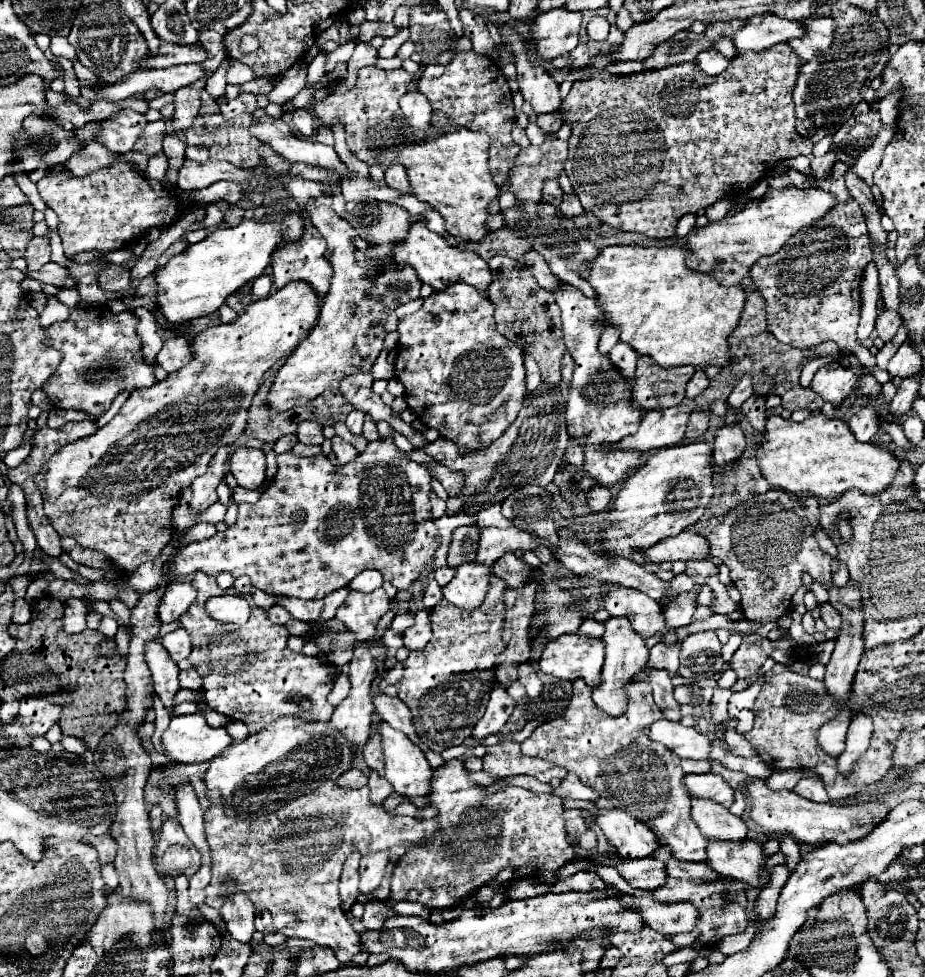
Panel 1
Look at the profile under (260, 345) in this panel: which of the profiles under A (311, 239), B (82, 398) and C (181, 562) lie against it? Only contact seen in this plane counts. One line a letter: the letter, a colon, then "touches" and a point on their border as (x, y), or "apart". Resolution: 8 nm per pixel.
A: touches (304, 282)
B: touches (145, 387)
C: touches (140, 565)

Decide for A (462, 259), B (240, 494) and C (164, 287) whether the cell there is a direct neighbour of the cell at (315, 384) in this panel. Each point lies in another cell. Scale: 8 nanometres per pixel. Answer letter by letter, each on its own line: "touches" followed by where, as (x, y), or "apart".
A: touches (412, 268)
B: apart
C: touches (302, 210)

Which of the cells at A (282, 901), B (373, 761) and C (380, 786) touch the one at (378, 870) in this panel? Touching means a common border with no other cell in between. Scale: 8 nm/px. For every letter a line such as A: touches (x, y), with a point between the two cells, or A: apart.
A: touches (375, 851)
B: apart
C: apart

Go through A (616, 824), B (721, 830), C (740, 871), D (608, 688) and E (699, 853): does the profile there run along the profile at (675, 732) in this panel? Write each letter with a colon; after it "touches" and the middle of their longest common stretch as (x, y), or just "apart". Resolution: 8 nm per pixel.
A: apart
B: apart
C: apart
D: apart
E: touches (659, 742)

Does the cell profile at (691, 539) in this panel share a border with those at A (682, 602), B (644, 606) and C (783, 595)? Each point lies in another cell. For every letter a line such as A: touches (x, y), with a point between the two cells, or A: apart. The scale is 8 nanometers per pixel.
A: apart
B: apart
C: touches (709, 545)

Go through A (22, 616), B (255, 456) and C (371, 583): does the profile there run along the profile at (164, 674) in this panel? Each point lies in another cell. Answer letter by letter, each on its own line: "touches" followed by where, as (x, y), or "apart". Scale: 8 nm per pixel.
A: apart
B: apart
C: apart

